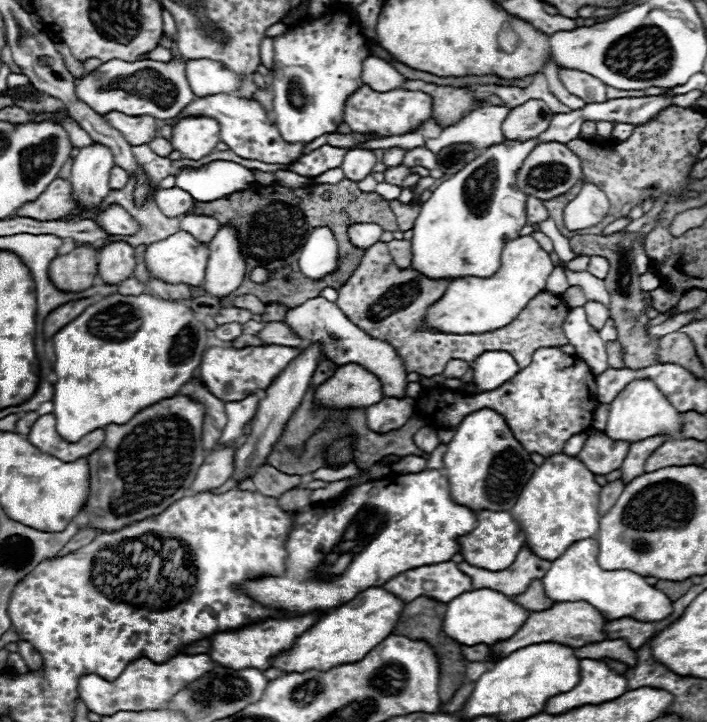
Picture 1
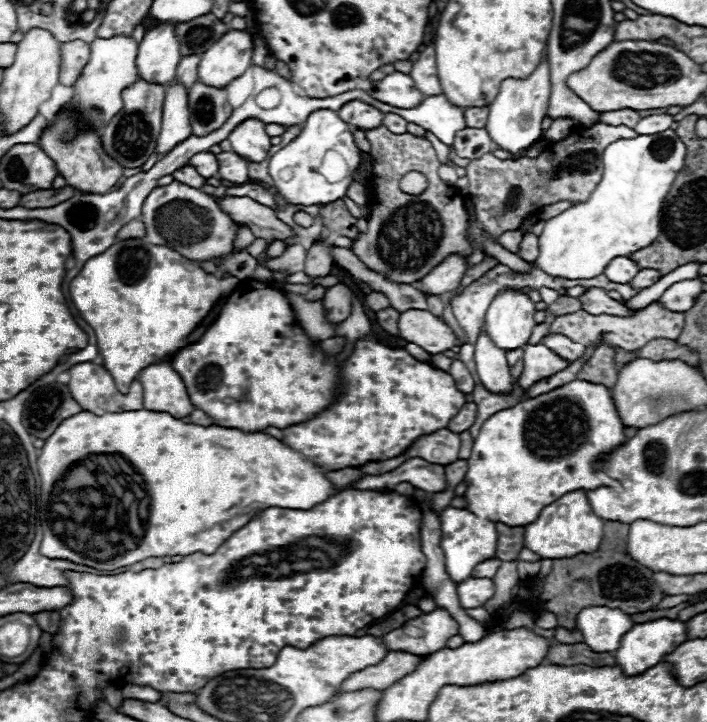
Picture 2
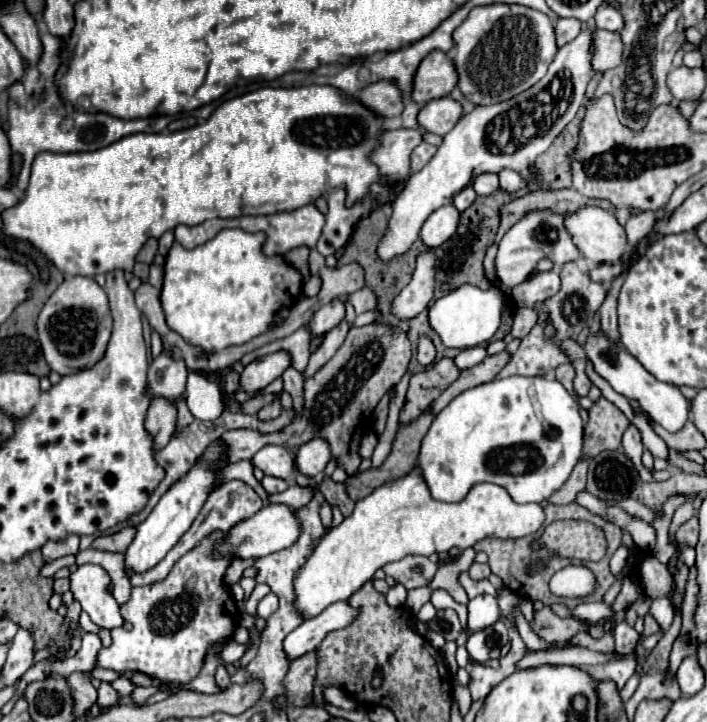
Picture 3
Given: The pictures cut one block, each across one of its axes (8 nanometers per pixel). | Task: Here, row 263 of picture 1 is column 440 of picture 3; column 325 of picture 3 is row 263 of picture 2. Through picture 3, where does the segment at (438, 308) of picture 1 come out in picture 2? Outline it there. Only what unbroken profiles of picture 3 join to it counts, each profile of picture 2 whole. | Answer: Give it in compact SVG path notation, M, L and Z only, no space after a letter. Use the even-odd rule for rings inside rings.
M672 128L610 144L602 156L602 180L590 198L546 220L544 232L538 238L540 256L534 264L550 276L568 280L594 278L602 274L616 256L630 256L650 246L660 234L660 208L668 188L672 188L672 182L684 168L684 158L684 142Z

